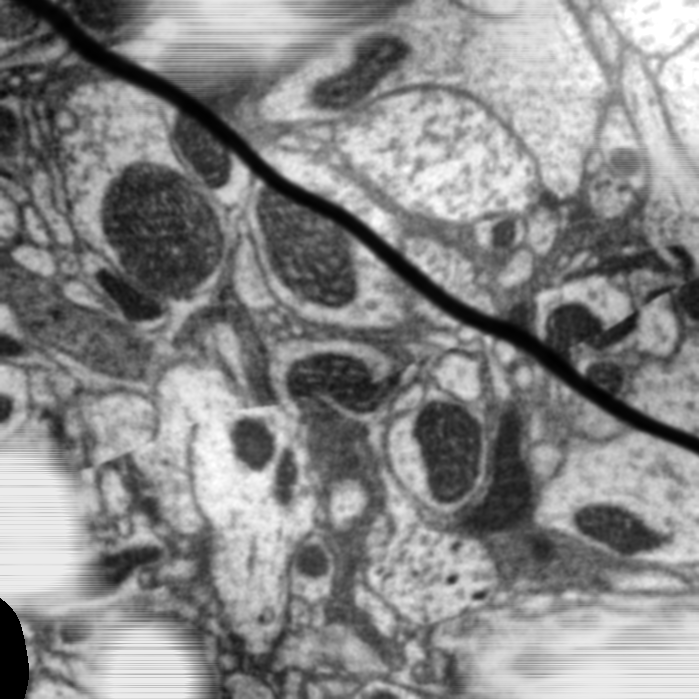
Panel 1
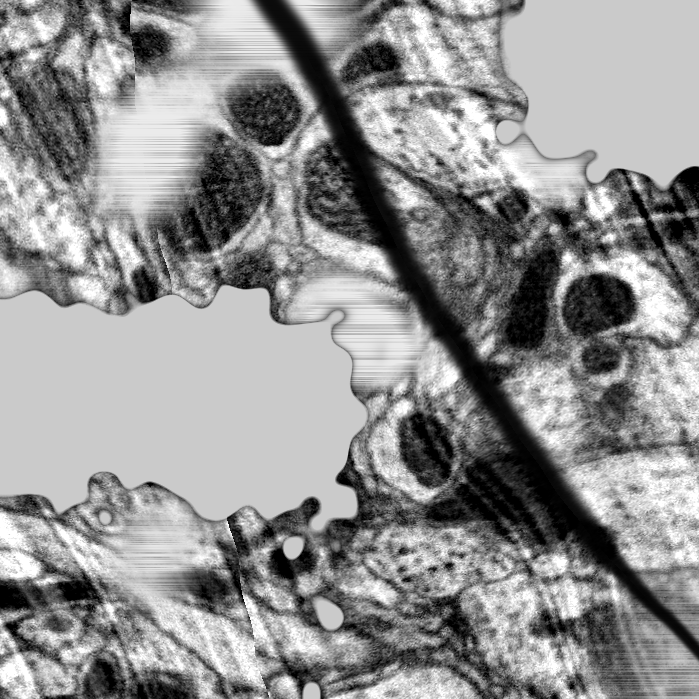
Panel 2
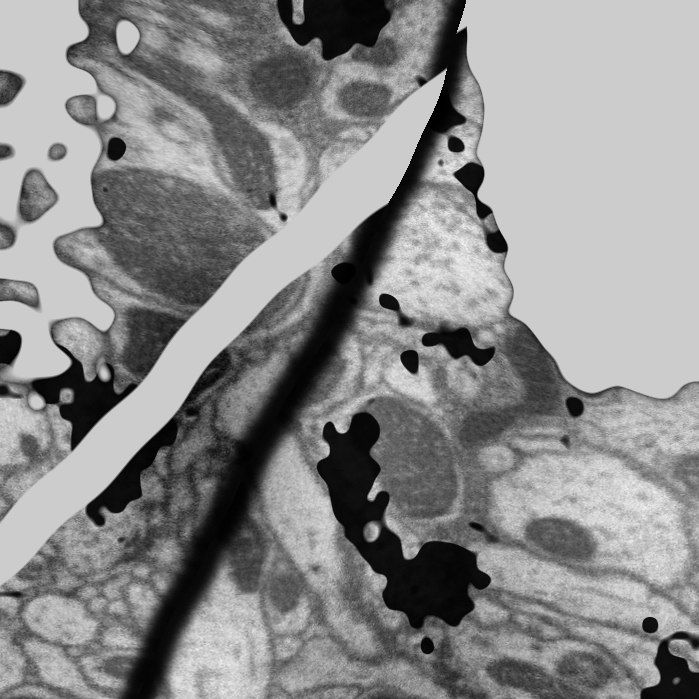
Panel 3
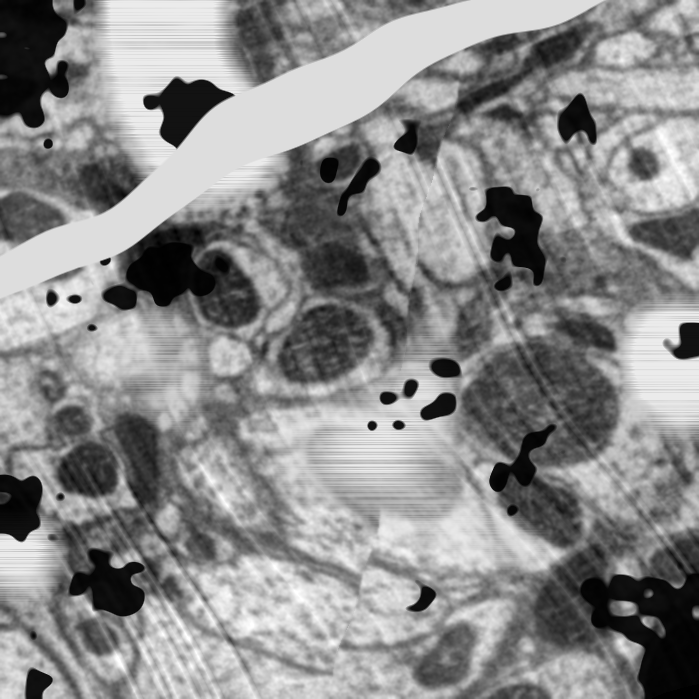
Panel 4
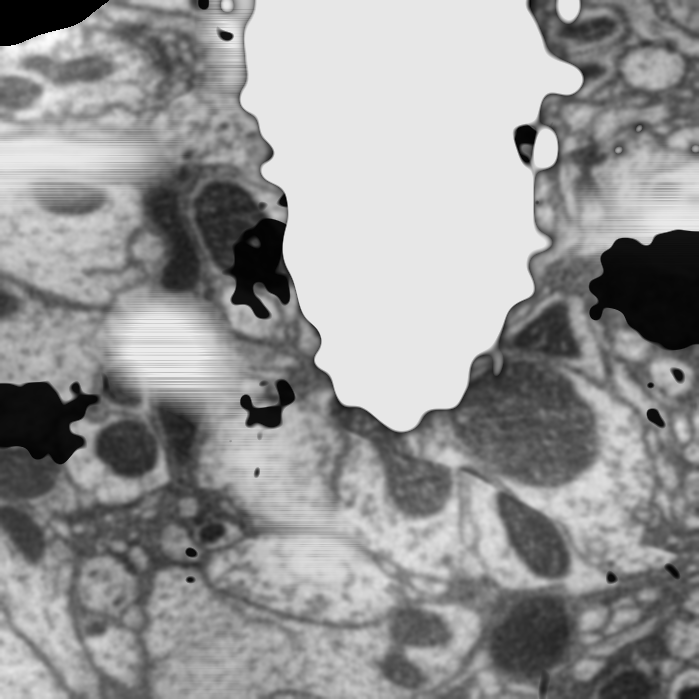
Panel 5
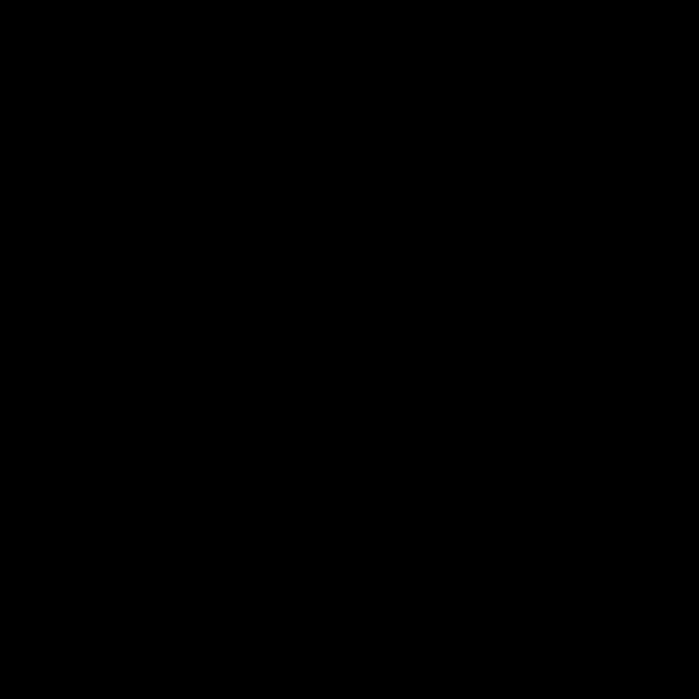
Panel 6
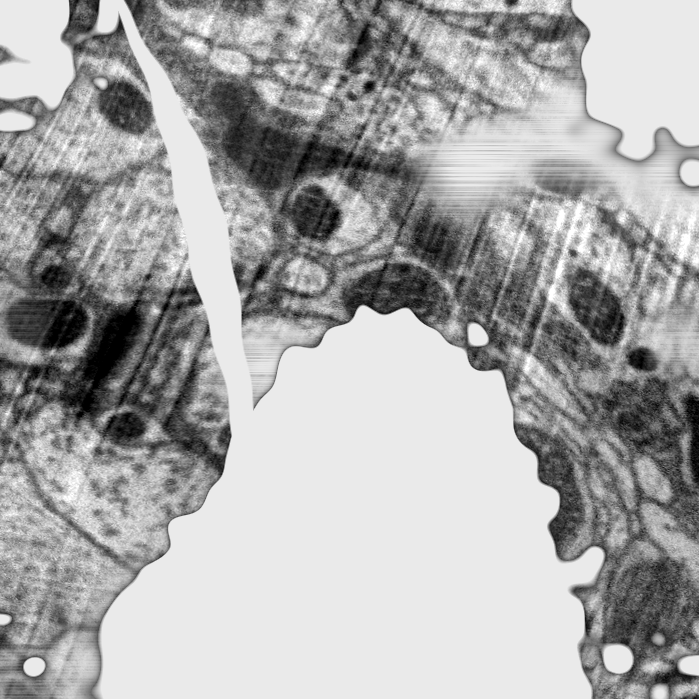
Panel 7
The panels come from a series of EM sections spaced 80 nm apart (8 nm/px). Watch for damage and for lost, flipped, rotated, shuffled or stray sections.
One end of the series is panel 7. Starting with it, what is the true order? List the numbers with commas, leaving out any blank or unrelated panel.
7, 2, 4, 1, 5, 3

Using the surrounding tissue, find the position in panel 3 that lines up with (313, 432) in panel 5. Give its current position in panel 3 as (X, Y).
(390, 276)

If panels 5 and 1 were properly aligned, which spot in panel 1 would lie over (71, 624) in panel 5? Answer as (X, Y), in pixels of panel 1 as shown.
(644, 164)

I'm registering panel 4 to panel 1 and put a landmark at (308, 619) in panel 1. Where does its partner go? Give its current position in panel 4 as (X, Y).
(283, 49)

